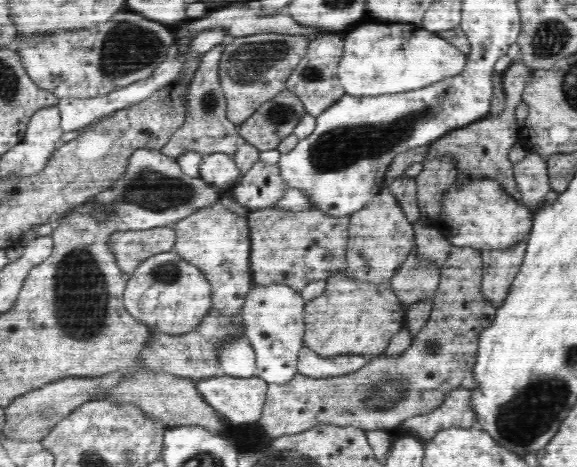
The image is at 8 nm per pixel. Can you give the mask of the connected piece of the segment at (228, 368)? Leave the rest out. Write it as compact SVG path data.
M246 336L222 341L217 346L222 374L247 379L257 374L256 355Z

